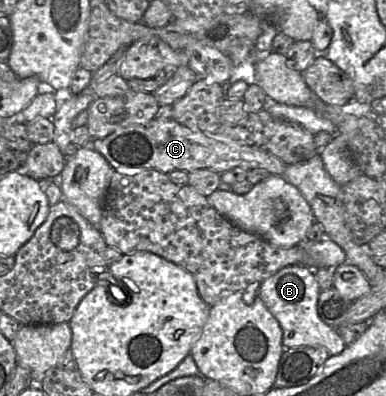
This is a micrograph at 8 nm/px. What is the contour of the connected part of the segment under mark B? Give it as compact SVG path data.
M303 265L286 266L261 283L256 295L278 321L285 349L299 346L324 347L330 356L338 355L345 349L346 344L338 329L326 324L318 314L320 292L314 271Z

